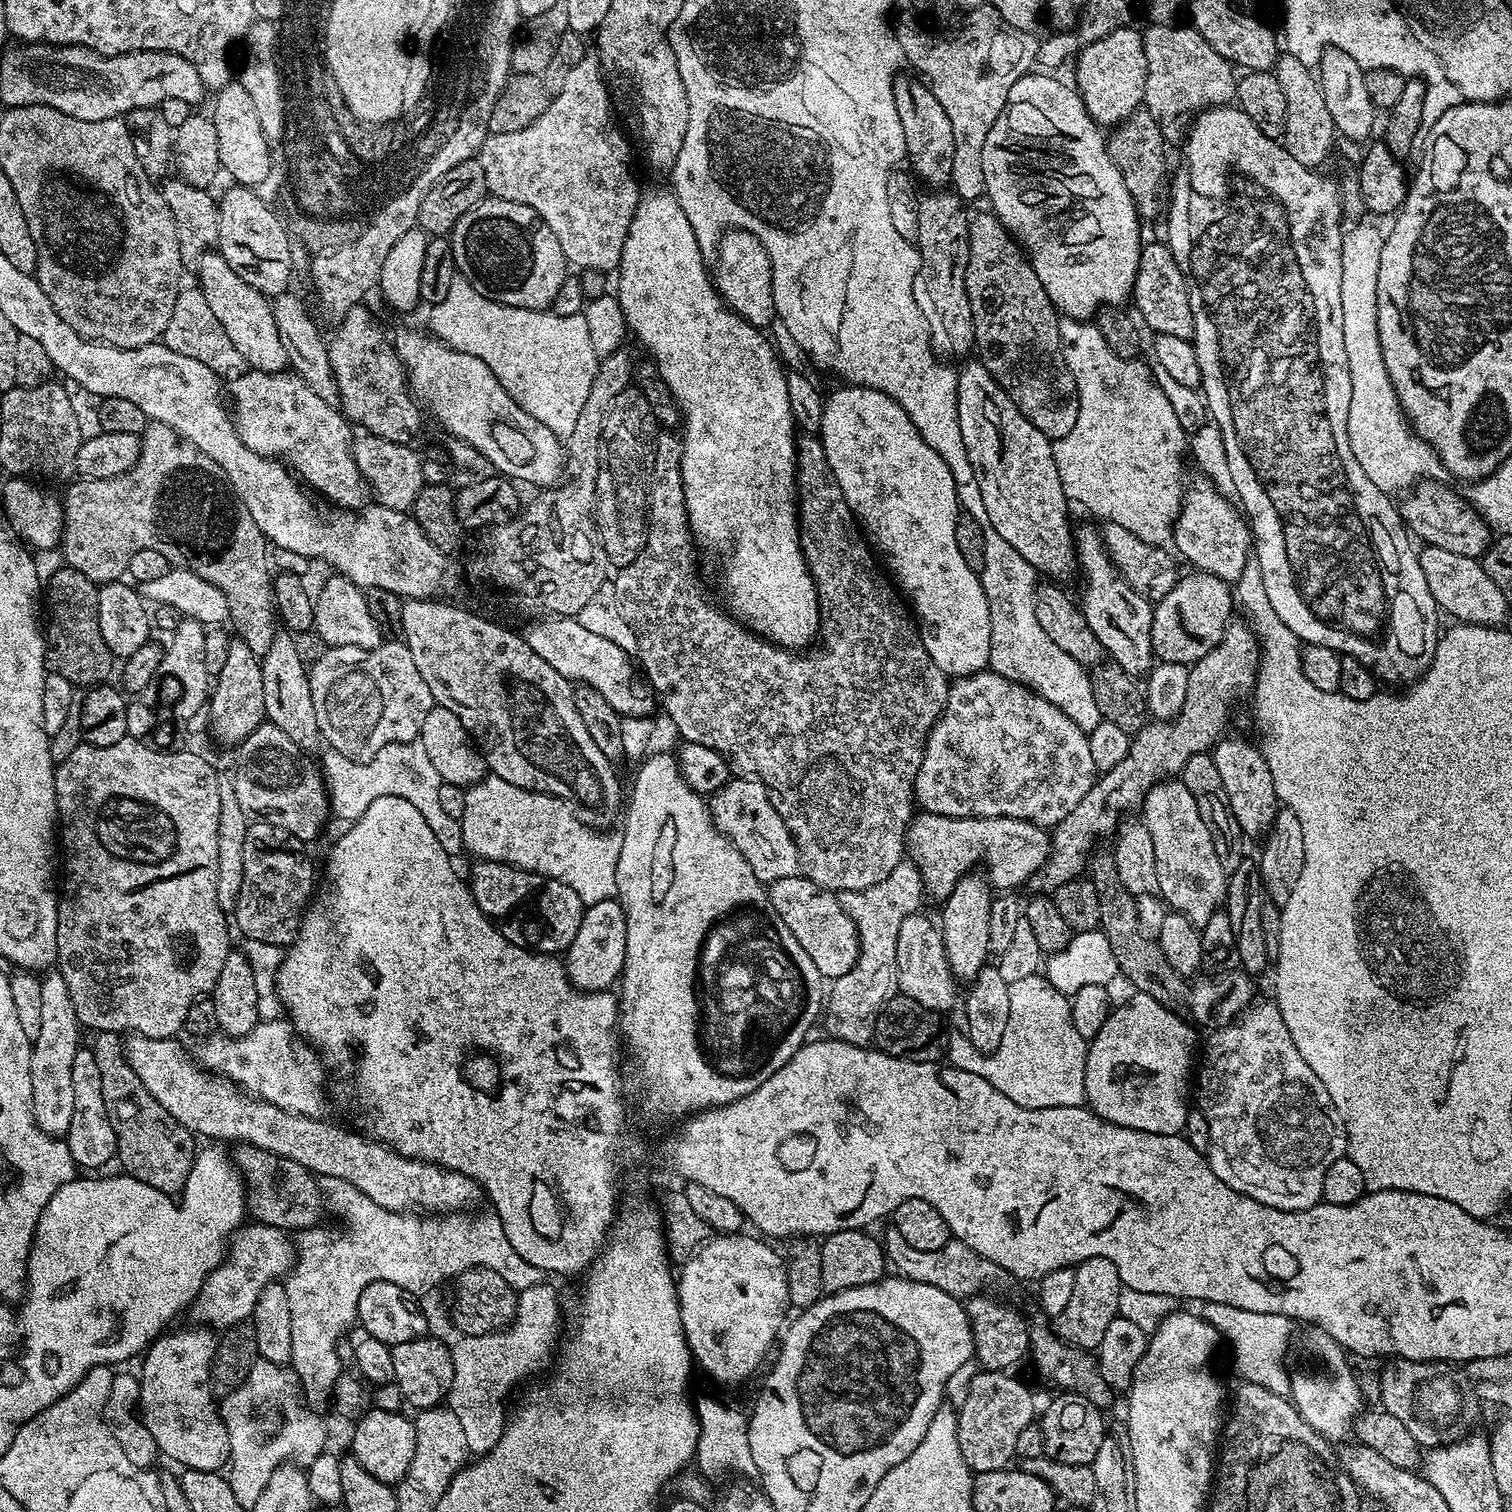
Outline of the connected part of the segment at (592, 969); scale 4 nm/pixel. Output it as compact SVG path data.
M613 898L587 905L582 926L578 926L574 942L570 942L567 952L562 956L562 963L568 972L570 982L581 992L607 992L619 981L625 962L626 914L619 899Z

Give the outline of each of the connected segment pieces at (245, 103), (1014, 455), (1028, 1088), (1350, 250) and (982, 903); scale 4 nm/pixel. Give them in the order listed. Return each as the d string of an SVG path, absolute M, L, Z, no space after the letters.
M232 82L215 93L216 101L212 104L210 119L214 126L214 134L218 136L218 158L221 169L233 176L240 186L255 186L262 182L271 168L268 151L270 145L263 136L262 127L258 122L257 111L253 101L244 95L245 87L238 88Z
M968 358L961 364L964 365L959 365L956 373L958 426L962 430L962 443L966 445L966 454L970 454L970 466L974 466L974 478L978 478L978 490L982 493L982 503L986 506L986 515L990 517L990 526L994 526L994 530L998 530L998 534L1002 534L1002 538L1006 542L1010 542L1010 546L1014 546L1014 550L1018 550L1018 554L1022 554L1022 558L1026 558L1026 562L1030 562L1030 566L1034 566L1037 573L1044 575L1045 572L1048 575L1045 577L1048 578L1060 578L1056 576L1068 576L1071 572L1075 573L1078 565L1076 562L1074 524L1073 521L1068 521L1070 501L1062 490L1062 478L1058 478L1058 466L1054 466L1053 441L1049 440L1046 434L1042 434L1042 430L1038 430L1038 426L1034 426L1034 422L1030 422L1030 418L1026 418L1026 414L1022 414L1022 410L1018 410L1018 406L1014 406L1014 402L1006 394L1006 390L1002 390L996 385L996 380L990 374L990 370L986 370L986 366L981 360Z
M1043 975L1022 978L1022 982L1010 985L1010 1022L1006 1022L1006 1034L1002 1034L1002 1042L994 1051L982 1054L968 1040L963 1031L952 1032L948 1038L947 1063L954 1068L961 1068L970 1074L979 1074L994 1086L1010 1102L1018 1102L1018 1106L1027 1108L1057 1108L1058 1106L1081 1107L1085 1103L1086 1062L1089 1041L1074 1030L1072 1021L1072 1005L1069 997L1055 989Z
M1372 224L1347 229L1342 242L1342 338L1346 342L1346 358L1350 366L1350 414L1348 415L1348 437L1350 450L1358 458L1358 466L1366 470L1366 478L1378 486L1378 490L1396 494L1399 488L1411 489L1428 478L1445 475L1444 465L1427 440L1423 440L1408 423L1407 416L1400 410L1400 399L1390 382L1390 374L1382 358L1382 346L1378 342L1378 262L1382 258L1385 233Z
M969 874L950 890L942 902L938 927L942 942L946 946L946 958L949 968L957 981L970 982L989 963L990 953L990 906L994 899L993 889L983 875Z

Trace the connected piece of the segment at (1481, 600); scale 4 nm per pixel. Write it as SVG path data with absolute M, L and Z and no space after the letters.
M1429 546L1421 547L1418 555L1422 570L1426 574L1426 586L1430 586L1430 594L1441 613L1449 612L1453 621L1466 624L1503 625L1510 606L1506 598L1502 598L1502 590L1498 590L1498 586L1490 582L1490 574L1486 574L1479 559Z

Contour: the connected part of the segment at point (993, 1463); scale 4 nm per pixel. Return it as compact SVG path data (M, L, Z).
M977 1371L977 1376L968 1384L964 1401L958 1404L956 1429L962 1458L973 1473L989 1472L1009 1467L1016 1456L1018 1434L1037 1419L1036 1400L1032 1392L1020 1380L1015 1380L1007 1371Z

